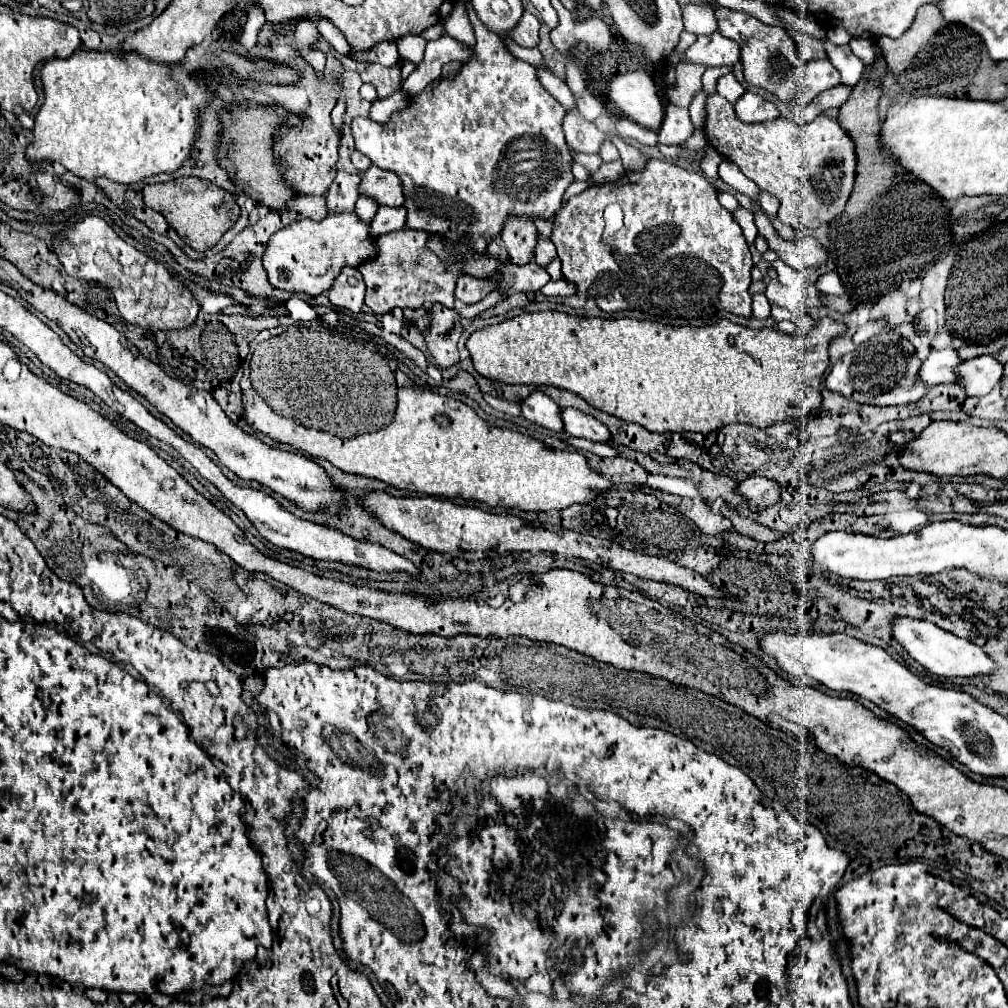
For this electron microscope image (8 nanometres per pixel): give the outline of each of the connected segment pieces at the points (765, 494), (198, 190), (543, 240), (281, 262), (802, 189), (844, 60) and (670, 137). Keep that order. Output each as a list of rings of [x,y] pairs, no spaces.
[[[752,475],[740,483],[740,493],[750,499],[752,507],[758,507],[758,505],[768,507],[768,505],[774,505],[780,501],[782,485],[776,479]]]
[[[178,177],[166,183],[144,185],[142,193],[144,193],[144,203],[150,209],[166,215],[170,227],[174,227],[182,237],[182,241],[196,251],[206,251],[212,245],[216,245],[222,239],[222,235],[228,229],[232,229],[236,219],[240,217],[240,207],[232,193],[198,177]]]
[[[538,235],[538,243],[536,243],[536,251],[534,251],[534,261],[538,261],[538,265],[548,265],[554,257],[556,257],[556,247],[554,247],[552,239]]]
[[[332,213],[322,221],[302,219],[272,235],[262,259],[268,279],[284,291],[304,291],[320,295],[330,289],[342,267],[358,267],[378,257],[376,241],[370,233],[370,221],[362,221],[356,213]]]
[[[710,95],[706,99],[704,133],[710,147],[736,163],[764,193],[780,201],[778,219],[792,229],[816,229],[816,225],[826,225],[842,215],[854,187],[856,145],[838,121],[826,113],[820,113],[804,127],[784,117],[746,123],[738,119],[732,103],[720,95]]]
[[[826,41],[826,53],[828,53],[828,59],[832,61],[832,65],[840,71],[842,83],[854,87],[854,83],[858,83],[858,79],[864,71],[864,63],[852,53],[850,45],[836,47],[830,41]]]
[[[674,103],[666,105],[662,125],[658,129],[660,145],[680,145],[686,143],[696,131],[696,125],[690,121],[690,113],[686,107],[678,107]]]

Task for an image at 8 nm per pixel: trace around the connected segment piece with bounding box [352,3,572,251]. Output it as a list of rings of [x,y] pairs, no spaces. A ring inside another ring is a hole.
[[[466,3],[466,9],[470,9],[470,21],[476,33],[474,63],[462,65],[462,71],[454,77],[430,83],[426,91],[410,97],[406,111],[392,115],[388,123],[354,119],[352,135],[356,149],[370,157],[376,167],[400,175],[406,195],[408,229],[442,233],[452,239],[466,233],[470,235],[472,247],[484,251],[488,241],[500,233],[506,215],[528,215],[532,219],[538,215],[550,217],[560,209],[562,195],[572,183],[572,155],[562,135],[562,115],[566,109],[538,83],[530,63],[512,57],[502,45],[502,39],[484,29],[470,3]]]

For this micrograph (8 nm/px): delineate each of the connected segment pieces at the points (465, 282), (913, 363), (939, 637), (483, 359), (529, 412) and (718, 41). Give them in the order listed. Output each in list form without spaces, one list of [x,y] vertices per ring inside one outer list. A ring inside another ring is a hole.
[[[492,273],[490,277],[472,277],[472,275],[462,275],[456,281],[454,295],[456,299],[464,303],[476,303],[482,301],[488,293],[492,293],[502,279],[502,273]]]
[[[890,329],[874,335],[870,341],[858,345],[856,351],[840,357],[826,377],[826,387],[866,405],[906,405],[928,393],[928,385],[920,379],[920,367],[922,361],[912,343]]]
[[[890,617],[890,629],[892,635],[898,639],[898,643],[910,653],[910,657],[916,659],[930,673],[942,677],[970,677],[970,675],[988,675],[994,671],[994,661],[978,645],[960,639],[948,631],[942,631],[938,625],[930,621],[910,617]]]
[[[538,311],[474,331],[466,347],[474,369],[484,377],[504,383],[560,387],[580,395],[594,409],[638,423],[652,433],[696,431],[708,435],[730,423],[768,427],[770,423],[802,417],[818,409],[822,403],[822,375],[828,369],[828,347],[830,341],[842,333],[844,329],[830,317],[822,317],[820,323],[806,333],[802,343],[794,343],[794,335],[776,329],[750,329],[728,319],[704,327],[676,327],[656,321],[576,317],[560,311]]]
[[[532,391],[526,399],[522,399],[520,411],[522,417],[532,423],[538,423],[552,431],[562,431],[560,407],[542,391]]]
[[[716,33],[700,35],[696,43],[686,51],[686,61],[708,67],[736,65],[740,61],[740,47],[736,41]]]

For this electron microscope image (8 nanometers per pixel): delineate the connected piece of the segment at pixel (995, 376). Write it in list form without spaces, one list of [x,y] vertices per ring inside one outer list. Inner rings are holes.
[[[992,355],[968,359],[958,367],[958,377],[968,395],[986,395],[1002,379],[1004,365]]]

